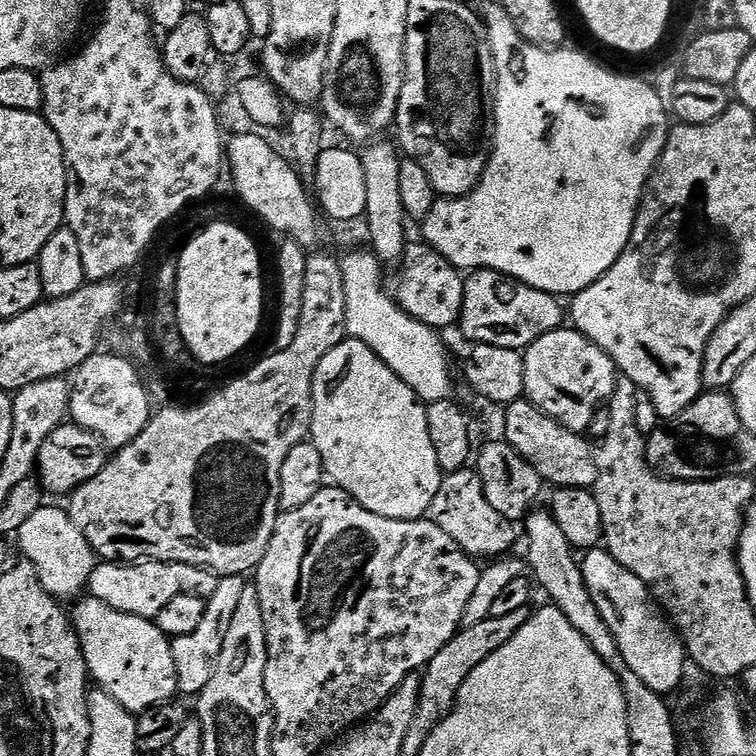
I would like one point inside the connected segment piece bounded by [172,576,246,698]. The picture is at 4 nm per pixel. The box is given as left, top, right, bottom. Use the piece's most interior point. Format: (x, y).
(196, 654)

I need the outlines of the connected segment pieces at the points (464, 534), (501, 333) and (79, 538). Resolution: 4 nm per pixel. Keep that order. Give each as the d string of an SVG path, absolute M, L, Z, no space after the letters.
M475 470L450 472L445 475L438 494L434 494L430 518L435 524L442 526L442 530L446 530L446 534L450 534L454 542L458 542L460 549L473 558L503 557L511 553L508 551L515 546L516 536L518 540L517 525L511 520L502 518L502 514L498 514L498 510L490 506L486 490L482 490L480 475Z
M489 268L475 269L464 281L464 297L458 329L473 345L489 344L523 350L542 334L558 330L566 320L566 308L557 297L513 276Z
M45 506L31 515L30 522L25 522L18 533L23 559L29 560L36 568L42 586L52 596L61 602L68 602L71 596L79 597L88 587L88 580L96 569L98 557L90 542L74 526L63 507L51 508Z

